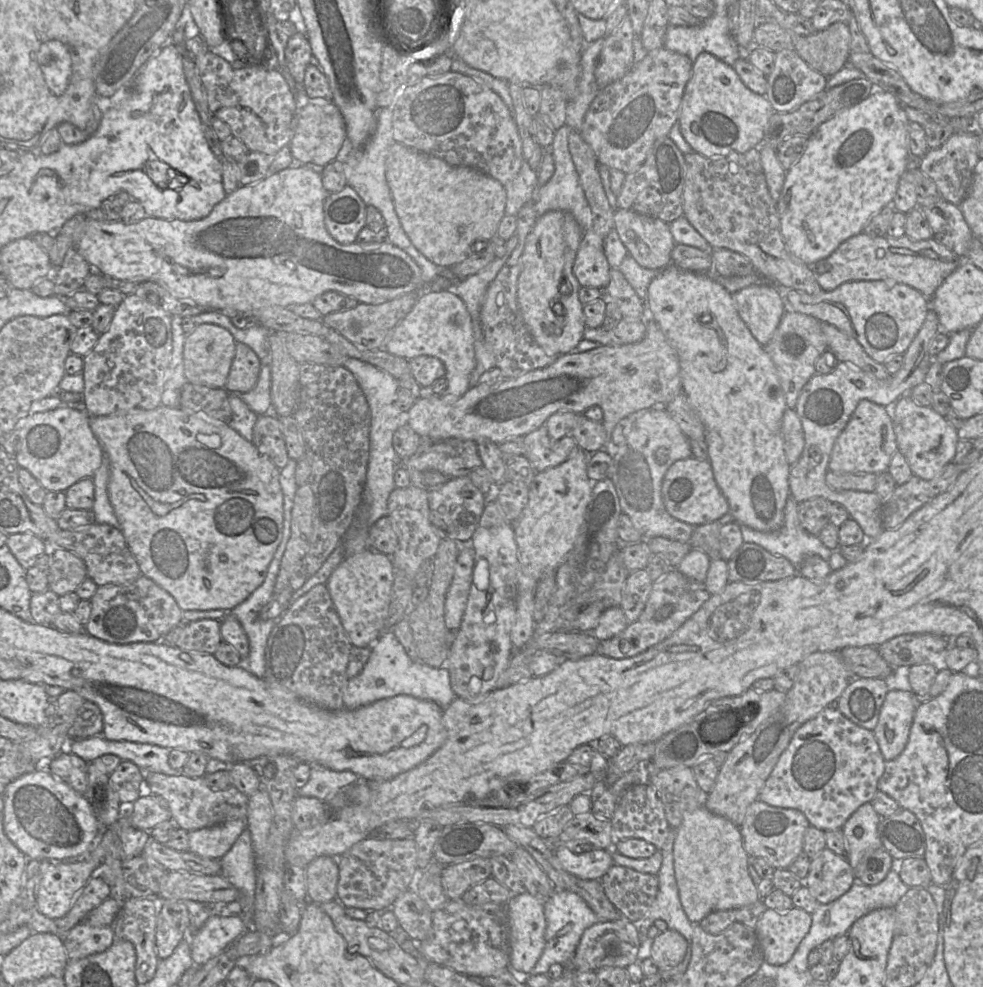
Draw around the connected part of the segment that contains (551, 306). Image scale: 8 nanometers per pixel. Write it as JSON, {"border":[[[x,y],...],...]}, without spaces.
{"border":[[[551,210],[537,217],[525,241],[517,301],[531,336],[548,354],[570,353],[584,339],[587,326],[584,305],[578,296],[581,285],[572,269],[582,235],[581,227],[570,212]]]}

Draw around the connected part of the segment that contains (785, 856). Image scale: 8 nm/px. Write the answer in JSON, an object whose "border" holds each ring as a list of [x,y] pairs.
{"border":[[[757,799],[748,807],[739,829],[750,857],[764,858],[774,869],[786,869],[803,852],[804,833],[809,826],[801,811],[770,806]]]}

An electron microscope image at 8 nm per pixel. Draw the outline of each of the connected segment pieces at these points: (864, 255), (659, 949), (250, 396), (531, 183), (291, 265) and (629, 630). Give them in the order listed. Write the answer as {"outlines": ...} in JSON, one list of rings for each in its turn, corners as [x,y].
{"outlines":[[[[861,232],[842,242],[828,257],[810,265],[820,287],[832,291],[845,282],[856,280],[885,280],[909,285],[930,298],[942,282],[958,267],[961,258],[934,238],[913,240],[904,235],[899,238],[889,236],[872,237]]],[[[668,929],[653,939],[650,958],[659,969],[667,969],[677,966],[684,959],[686,951],[686,939],[678,931]]],[[[269,357],[261,362],[259,377],[256,385],[249,392],[230,392],[236,394],[257,415],[271,413],[271,367]]],[[[526,160],[523,161],[517,176],[504,185],[506,190],[505,214],[516,216],[528,202],[534,201],[538,189],[537,172]]],[[[302,165],[301,167],[289,167],[281,171],[271,173],[264,179],[245,186],[239,186],[233,192],[214,206],[208,216],[199,220],[165,220],[146,216],[134,224],[125,224],[122,220],[115,222],[104,221],[93,215],[87,215],[76,249],[94,270],[98,270],[106,277],[123,281],[146,282],[152,281],[165,288],[171,295],[182,300],[191,300],[195,304],[218,311],[237,311],[238,315],[254,318],[258,316],[258,310],[268,306],[281,306],[286,308],[291,304],[311,303],[318,295],[326,291],[336,291],[350,296],[358,302],[366,304],[381,304],[392,300],[402,294],[415,290],[421,290],[425,284],[423,275],[415,261],[402,249],[388,241],[381,243],[369,243],[360,245],[357,242],[342,244],[336,241],[327,231],[324,223],[323,203],[327,191],[322,184],[321,171]]],[[[676,568],[653,582],[652,590],[638,619],[616,636],[599,641],[597,653],[611,658],[624,659],[636,656],[671,636],[688,618],[705,603],[711,594],[702,582],[697,582]]]]}

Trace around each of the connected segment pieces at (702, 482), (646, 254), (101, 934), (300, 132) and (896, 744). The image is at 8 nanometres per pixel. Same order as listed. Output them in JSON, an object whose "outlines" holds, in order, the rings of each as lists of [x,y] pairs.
{"outlines":[[[[694,456],[674,462],[664,475],[661,488],[667,512],[674,518],[698,526],[715,522],[729,513],[729,504],[718,487],[711,464]]],[[[616,209],[614,211],[614,228],[629,254],[643,268],[663,270],[671,264],[671,252],[676,243],[668,223],[633,210]]],[[[83,921],[64,936],[63,943],[69,960],[78,960],[107,950],[114,942],[112,926],[95,927]]],[[[305,100],[300,105],[296,128],[289,147],[296,162],[323,168],[341,156],[346,147],[346,138],[345,121],[334,102]]],[[[888,691],[880,710],[878,723],[872,731],[885,761],[895,759],[903,752],[908,742],[910,728],[918,704],[919,698],[912,691]]]]}

